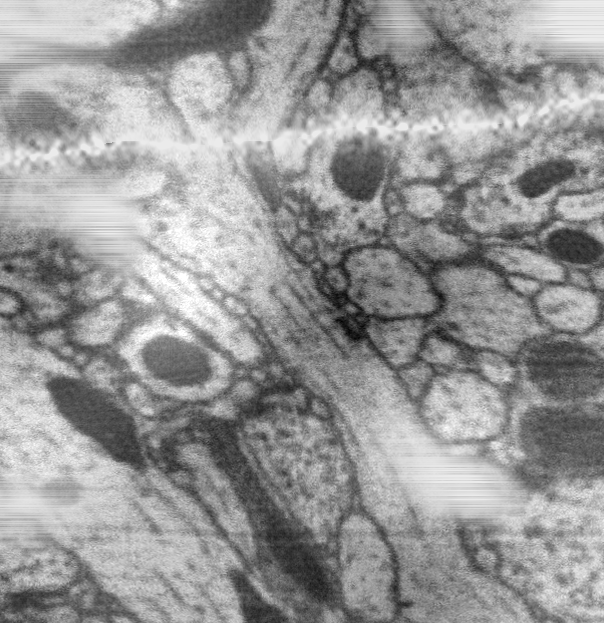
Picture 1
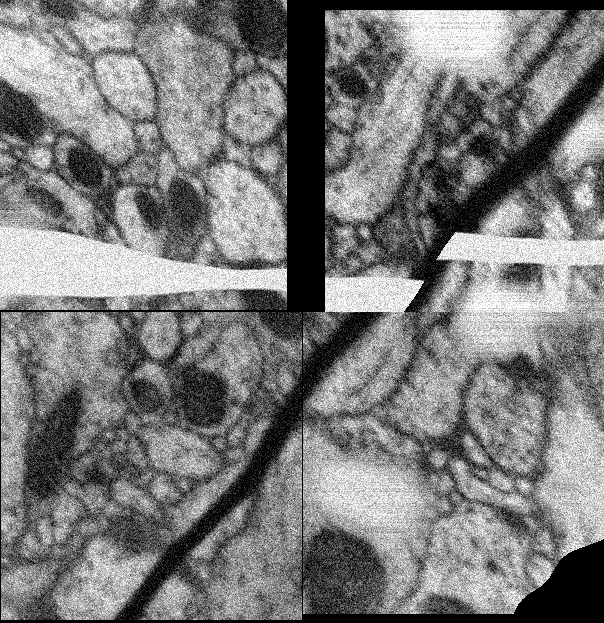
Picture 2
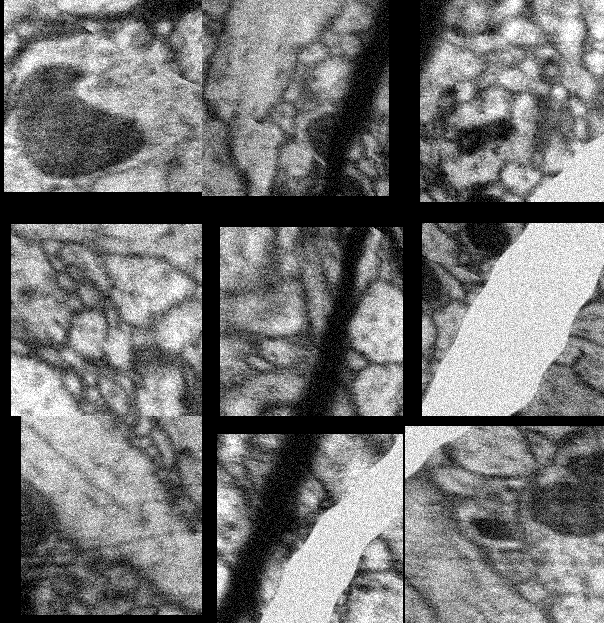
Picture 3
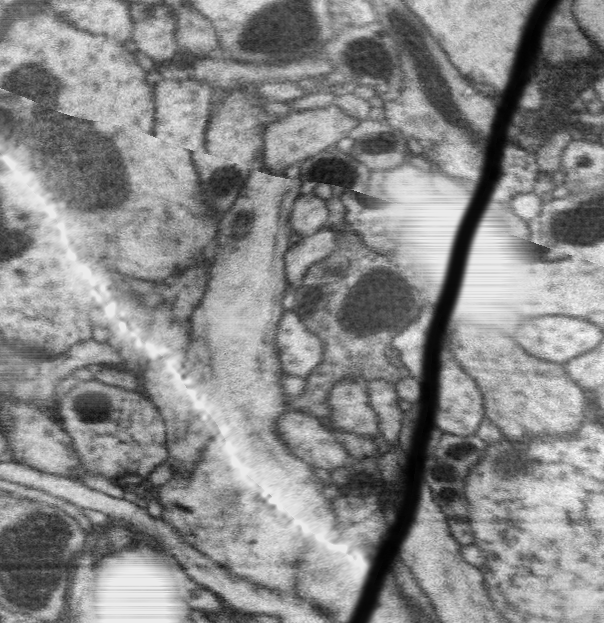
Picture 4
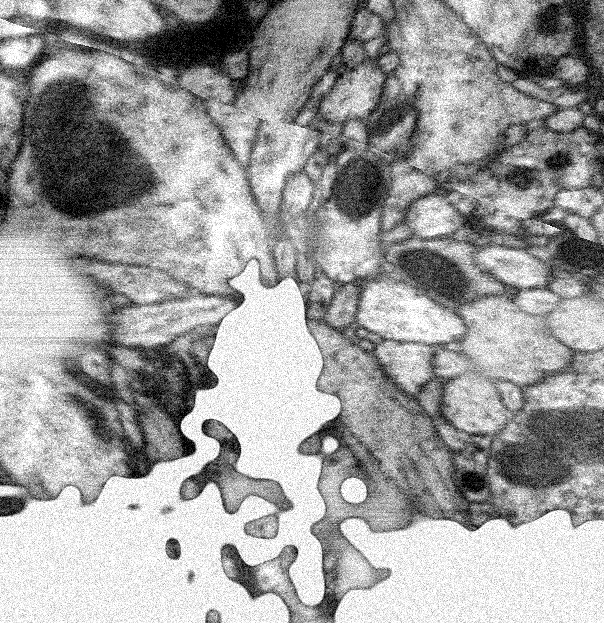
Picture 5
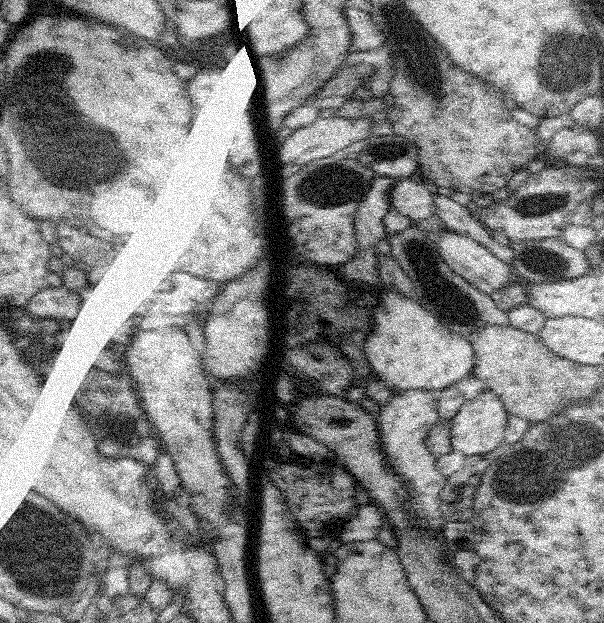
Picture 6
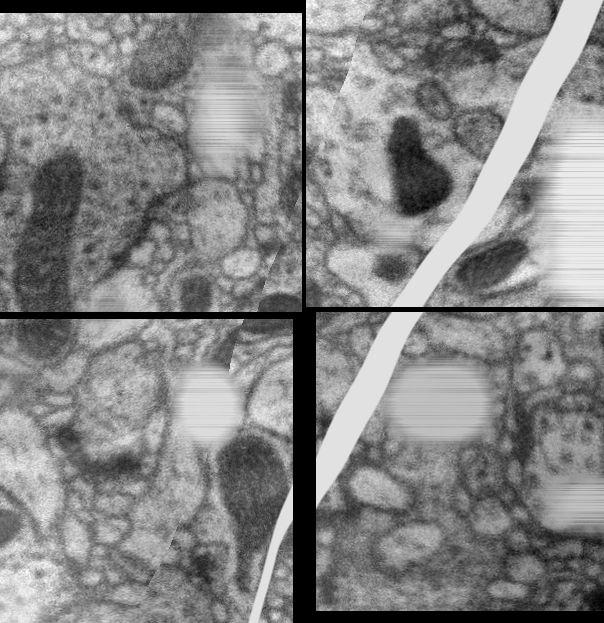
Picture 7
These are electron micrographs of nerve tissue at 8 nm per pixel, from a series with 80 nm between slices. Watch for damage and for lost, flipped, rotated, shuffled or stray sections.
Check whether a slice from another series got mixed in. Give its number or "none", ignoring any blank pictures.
7

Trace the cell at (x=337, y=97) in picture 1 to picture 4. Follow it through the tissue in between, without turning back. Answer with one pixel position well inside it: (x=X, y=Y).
(x=294, y=140)

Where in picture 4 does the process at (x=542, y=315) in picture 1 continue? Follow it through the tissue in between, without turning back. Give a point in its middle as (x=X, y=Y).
(x=552, y=337)

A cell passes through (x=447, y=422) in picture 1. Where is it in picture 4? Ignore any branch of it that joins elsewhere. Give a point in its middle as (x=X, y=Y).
(x=454, y=401)

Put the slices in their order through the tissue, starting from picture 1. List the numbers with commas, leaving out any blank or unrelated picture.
1, 5, 3, 6, 2, 4

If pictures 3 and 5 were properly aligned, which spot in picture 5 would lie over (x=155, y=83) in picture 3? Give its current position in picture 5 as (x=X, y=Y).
(x=161, y=126)

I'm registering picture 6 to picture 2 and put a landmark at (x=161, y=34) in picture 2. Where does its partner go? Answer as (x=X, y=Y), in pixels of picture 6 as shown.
(x=595, y=397)

